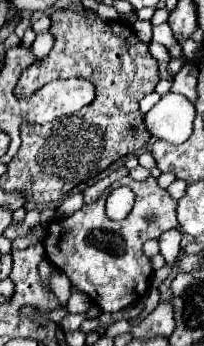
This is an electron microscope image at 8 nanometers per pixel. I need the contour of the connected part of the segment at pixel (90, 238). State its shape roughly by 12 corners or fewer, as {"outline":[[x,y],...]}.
{"outline":[[150,176],[108,220],[102,194],[52,222],[46,258],[104,312],[148,292],[142,244],[178,226]]}

